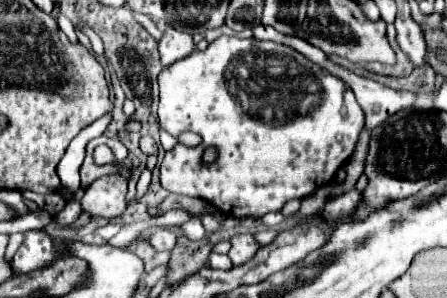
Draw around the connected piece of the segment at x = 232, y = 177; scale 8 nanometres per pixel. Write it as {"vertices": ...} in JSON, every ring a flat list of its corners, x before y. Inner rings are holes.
{"vertices":[[224,35,216,41,212,41,206,51,194,51,190,57,184,57,182,61,176,61,174,65,162,69,162,73,158,75,158,85,160,85,160,103,158,103,160,125,174,137,178,137,184,131,192,131,192,133,198,133,202,137,202,143,198,147,188,147,188,145,176,143,174,149,166,151,162,167,160,167,160,185,170,193,180,193,180,195,204,199,228,217,238,217,238,219,254,217,254,219,260,219,268,211,280,211,290,199,304,199,306,195,312,195,322,185,328,185,334,179,336,171,342,165,346,165,348,159,352,157,352,153,356,149,356,143,358,143,358,135,364,129,364,111,356,103,352,91,340,79,334,79,334,75,322,71,320,65,314,65,310,59,302,57,298,51,294,51,286,45,274,43,274,41,258,41,254,37,236,39,236,37,226,37],[208,145,214,145,218,149,218,159,212,165,204,167,202,161,200,161,200,155]]}

